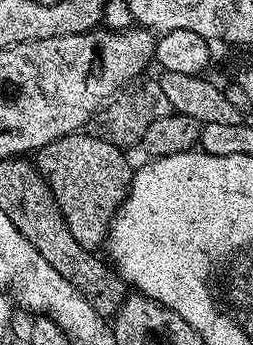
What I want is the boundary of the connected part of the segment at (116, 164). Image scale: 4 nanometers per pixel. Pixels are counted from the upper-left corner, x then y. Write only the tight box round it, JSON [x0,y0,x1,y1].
[35,131,134,251]

